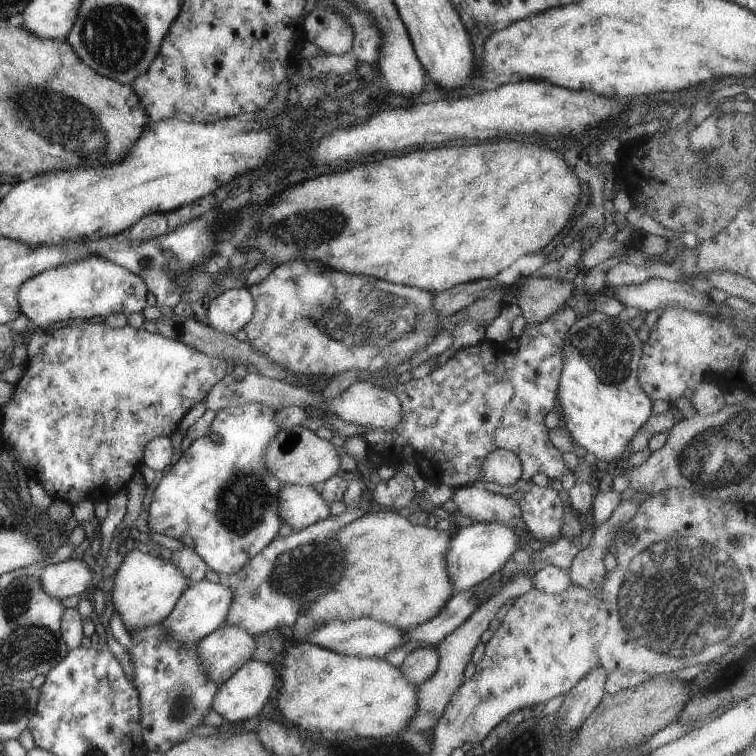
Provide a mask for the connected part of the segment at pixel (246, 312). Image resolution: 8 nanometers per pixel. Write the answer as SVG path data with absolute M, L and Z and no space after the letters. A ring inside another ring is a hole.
M247 286L221 292L206 304L203 313L207 326L223 334L233 335L253 316L253 298Z

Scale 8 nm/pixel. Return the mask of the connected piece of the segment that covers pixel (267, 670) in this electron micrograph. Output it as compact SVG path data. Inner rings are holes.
M250 658L233 676L229 676L223 684L217 686L217 692L211 702L211 709L229 723L247 721L251 716L260 715L263 704L267 702L269 694L277 682L276 668L276 663L263 664L263 662L257 662Z

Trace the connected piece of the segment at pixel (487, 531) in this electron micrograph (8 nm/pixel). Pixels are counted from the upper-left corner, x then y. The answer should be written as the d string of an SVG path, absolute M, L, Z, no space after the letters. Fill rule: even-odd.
M474 522L467 527L453 528L449 546L445 548L445 564L448 564L446 572L449 573L453 584L451 594L465 592L487 581L516 551L523 534L527 532L521 528L511 528L507 524L497 522Z

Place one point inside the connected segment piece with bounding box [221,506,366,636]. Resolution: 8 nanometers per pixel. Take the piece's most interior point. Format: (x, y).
(277, 583)

